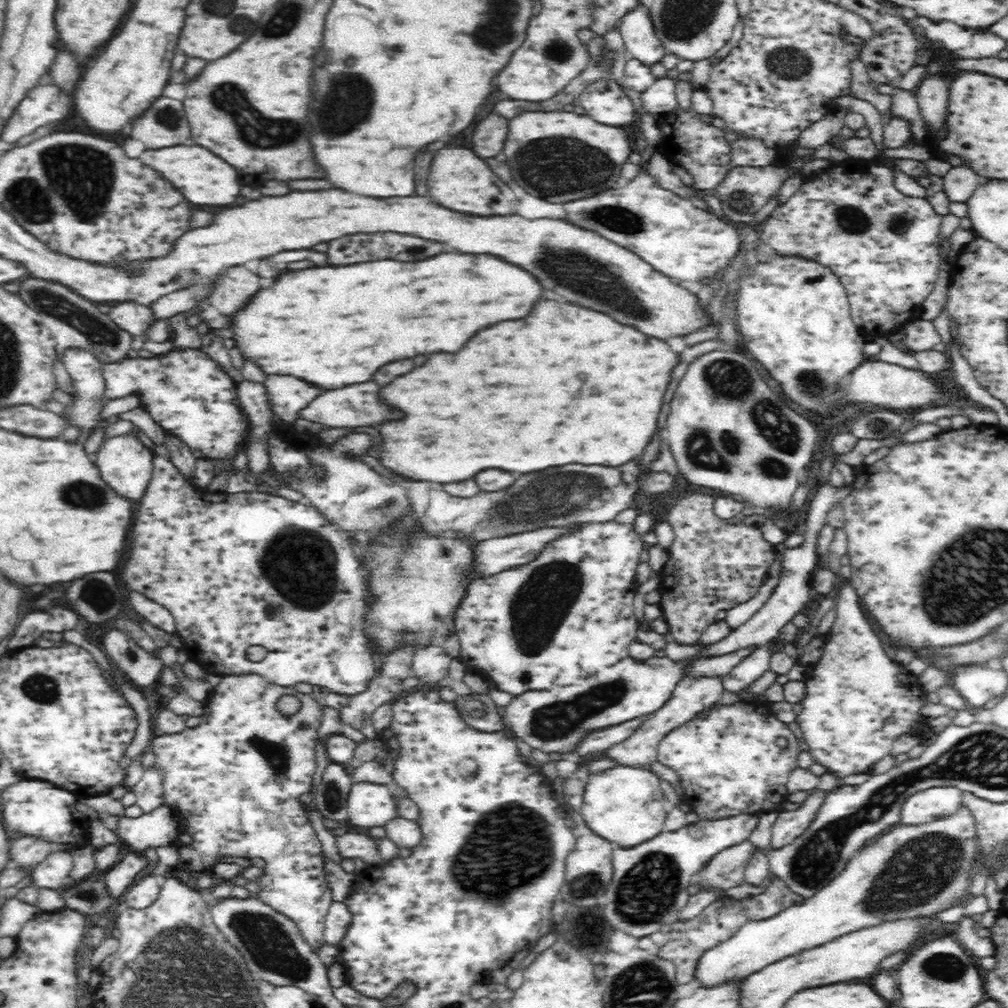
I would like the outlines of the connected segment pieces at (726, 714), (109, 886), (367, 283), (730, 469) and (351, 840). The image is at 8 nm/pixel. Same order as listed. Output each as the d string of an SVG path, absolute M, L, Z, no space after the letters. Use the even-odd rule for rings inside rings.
M758 702L733 703L730 705L715 705L705 714L690 722L681 724L671 730L660 742L657 748L657 760L672 768L680 780L686 802L694 810L700 820L719 820L731 818L740 814L756 815L768 811L779 812L788 802L790 791L786 787L788 774L798 768L800 744L788 724L781 722L764 706ZM778 738L788 738L788 750L776 746Z
M124 850L120 862L112 870L101 875L106 892L113 898L124 894L124 891L141 875L146 864L148 859L144 855Z
M444 254L436 256L436 260L424 260L420 264L402 264L396 260L380 260L372 264L350 264L350 266L322 266L322 268L306 268L306 270L288 270L280 280L274 282L272 288L262 288L258 290L248 304L232 314L230 318L230 330L232 330L232 340L236 342L238 352L246 362L252 362L254 366L260 368L266 376L292 376L298 378L306 384L312 384L320 390L336 390L348 384L360 384L372 380L374 372L382 368L388 362L402 360L402 358L414 358L420 354L430 354L430 352L458 352L480 328L486 328L488 324L500 322L500 320L514 320L524 316L528 308L540 298L540 288L528 276L524 270L516 270L510 264L504 264L502 260L496 260L494 256L470 256L470 254Z
M717 349L694 358L682 376L670 402L668 442L679 472L691 484L730 492L754 506L788 510L800 476L816 450L818 432L812 422L789 407L783 395L778 396L762 380L752 360L734 349Z
M344 833L335 837L335 842L343 858L358 858L370 866L382 864L382 853L376 846L376 838L368 838L360 833Z

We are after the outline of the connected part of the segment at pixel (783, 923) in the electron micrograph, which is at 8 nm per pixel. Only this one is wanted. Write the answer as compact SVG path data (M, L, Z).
M960 805L953 813L941 819L916 826L894 826L885 832L886 834L878 836L874 842L871 841L852 856L846 863L846 868L840 872L840 876L836 876L826 888L817 891L816 896L805 899L804 904L788 908L772 918L749 921L732 938L706 952L696 968L696 979L700 986L716 985L730 979L744 979L787 956L887 920L936 914L940 910L950 908L952 901L966 894L978 858L981 856L976 821L966 805Z

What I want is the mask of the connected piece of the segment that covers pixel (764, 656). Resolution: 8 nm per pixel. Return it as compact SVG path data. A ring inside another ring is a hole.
M776 637L762 646L757 646L749 658L724 675L724 689L735 693L748 690L764 672L771 671L772 655L782 652L785 645L784 641Z

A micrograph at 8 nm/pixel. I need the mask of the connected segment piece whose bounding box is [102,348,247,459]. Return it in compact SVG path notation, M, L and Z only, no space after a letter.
M172 348L164 354L126 358L124 362L104 364L102 368L108 399L138 395L142 408L148 410L162 428L178 434L191 449L200 450L206 458L234 457L240 444L244 444L247 421L232 406L236 388L199 348L178 351Z

